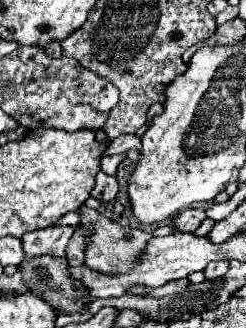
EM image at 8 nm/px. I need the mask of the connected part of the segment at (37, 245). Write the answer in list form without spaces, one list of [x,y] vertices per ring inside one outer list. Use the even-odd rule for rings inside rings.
[[[50,225],[50,227],[26,233],[26,237],[22,237],[22,245],[26,253],[24,259],[36,257],[36,255],[62,257],[72,233],[74,233],[72,225]]]

